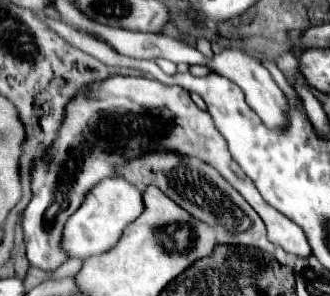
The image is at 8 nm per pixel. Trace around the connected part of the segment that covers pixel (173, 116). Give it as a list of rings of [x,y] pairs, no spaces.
[[[113,75],[109,79],[103,79],[101,83],[89,83],[89,87],[83,87],[79,95],[73,95],[73,99],[69,101],[69,107],[65,107],[65,119],[61,121],[61,131],[57,131],[57,139],[53,141],[53,147],[45,151],[45,159],[37,159],[37,163],[33,163],[33,171],[31,171],[33,197],[23,211],[23,231],[25,231],[29,263],[43,271],[51,271],[59,267],[67,259],[63,249],[59,247],[63,225],[67,217],[79,209],[87,191],[93,189],[105,177],[117,177],[119,167],[125,167],[125,163],[131,163],[133,159],[139,159],[141,155],[157,153],[157,151],[177,151],[179,155],[193,155],[209,163],[211,167],[215,167],[231,183],[231,187],[237,189],[243,195],[243,199],[259,213],[259,217],[267,225],[267,237],[271,243],[279,245],[281,249],[285,249],[285,253],[295,255],[295,257],[311,255],[309,241],[305,239],[305,233],[301,231],[301,227],[293,223],[289,217],[285,217],[283,213],[279,213],[275,207],[265,203],[265,199],[259,195],[257,187],[253,185],[253,181],[233,161],[225,139],[217,133],[211,121],[211,115],[207,111],[201,111],[193,103],[189,91],[185,91],[183,87],[165,85],[161,81],[147,79],[147,77]]]

